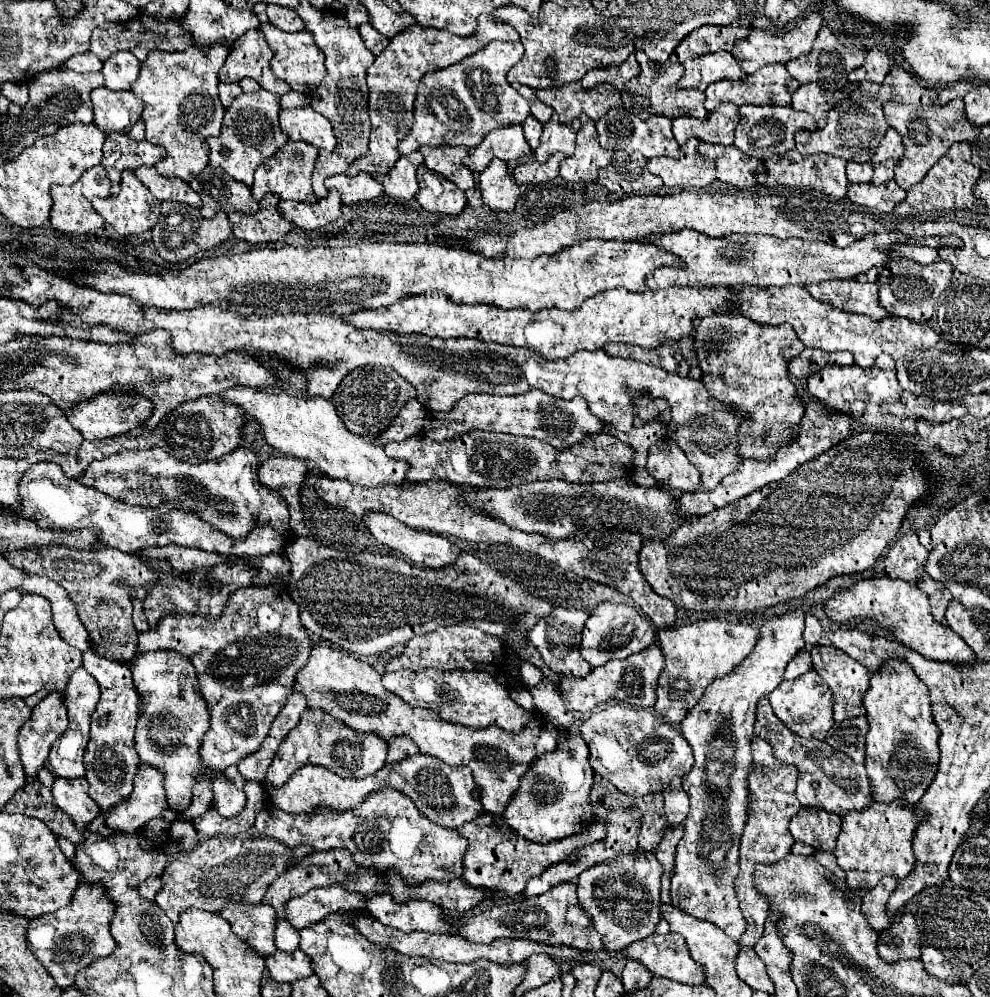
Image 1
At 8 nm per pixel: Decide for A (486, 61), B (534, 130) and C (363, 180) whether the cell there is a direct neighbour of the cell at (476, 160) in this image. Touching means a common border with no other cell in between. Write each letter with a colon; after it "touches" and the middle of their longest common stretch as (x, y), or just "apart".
A: touches (494, 128)
B: touches (525, 137)
C: apart

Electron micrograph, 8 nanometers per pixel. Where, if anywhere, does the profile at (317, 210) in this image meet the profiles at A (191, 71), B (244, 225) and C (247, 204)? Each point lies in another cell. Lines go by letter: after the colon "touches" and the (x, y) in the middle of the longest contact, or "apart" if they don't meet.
A: apart
B: touches (284, 215)
C: apart

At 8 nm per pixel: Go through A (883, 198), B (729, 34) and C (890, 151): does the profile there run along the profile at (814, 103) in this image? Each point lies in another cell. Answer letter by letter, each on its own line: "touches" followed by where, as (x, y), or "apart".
A: apart
B: apart
C: apart

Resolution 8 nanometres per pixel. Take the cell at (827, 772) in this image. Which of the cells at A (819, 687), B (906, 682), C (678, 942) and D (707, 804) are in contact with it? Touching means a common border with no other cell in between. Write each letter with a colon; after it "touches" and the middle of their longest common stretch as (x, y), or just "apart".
A: touches (787, 726)
B: touches (870, 781)
C: apart
D: touches (755, 714)

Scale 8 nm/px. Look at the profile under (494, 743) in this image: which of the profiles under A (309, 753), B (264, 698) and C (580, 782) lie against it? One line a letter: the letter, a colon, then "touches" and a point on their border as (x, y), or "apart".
A: touches (347, 725)
B: touches (301, 668)
C: touches (527, 768)

